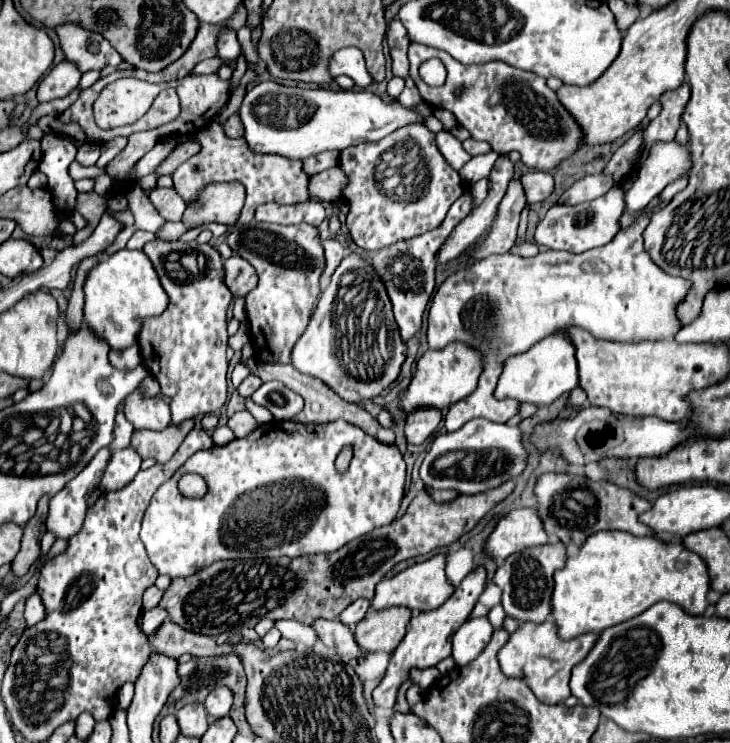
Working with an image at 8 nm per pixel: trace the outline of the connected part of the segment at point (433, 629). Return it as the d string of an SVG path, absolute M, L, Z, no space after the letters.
M478 568L474 572L470 572L460 586L454 590L454 594L436 610L428 610L428 612L416 612L410 618L408 624L408 632L404 636L404 640L398 644L398 648L392 652L390 664L386 668L386 674L382 678L382 682L374 688L372 696L376 700L376 704L384 706L384 708L394 708L396 698L398 698L398 690L400 686L410 680L410 672L416 670L424 670L430 666L436 666L440 660L448 658L452 652L452 636L454 632L468 620L468 614L472 612L474 604L478 602L478 596L484 590L484 580L486 580L486 572L484 568Z

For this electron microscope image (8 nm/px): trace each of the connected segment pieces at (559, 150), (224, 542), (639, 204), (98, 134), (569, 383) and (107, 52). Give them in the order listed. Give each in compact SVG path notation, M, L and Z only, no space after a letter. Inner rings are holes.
M414 42L408 48L408 60L410 78L416 82L424 102L434 108L450 110L458 124L470 130L472 138L490 142L492 150L498 154L518 150L526 166L552 170L580 146L580 128L576 128L572 116L568 116L566 108L556 100L556 92L546 86L546 78L518 70L500 60L466 66L444 50ZM428 58L440 58L448 70L448 78L440 88L430 88L418 74L418 66Z
M274 420L274 422L258 426L252 434L248 434L244 438L232 440L226 446L212 446L208 450L200 450L200 452L192 454L186 460L186 464L180 466L178 472L156 490L150 506L146 508L140 538L146 546L150 562L158 568L160 574L168 574L170 578L196 574L200 568L204 568L204 566L208 566L216 560L228 560L228 558L232 558L232 560L236 560L236 558L276 558L276 556L292 558L292 556L306 556L306 554L316 554L316 552L328 554L328 552L334 552L336 548L342 548L346 542L372 532L372 528L380 528L380 526L390 524L396 518L402 496L404 496L404 478L406 478L406 464L404 464L404 458L402 458L398 446L396 444L384 444L384 442L368 436L366 432L356 428L354 424L348 424L346 420L334 420L334 422L328 422L328 424L300 424L300 422L292 422L292 420ZM346 446L352 446L354 456L352 456L350 468L346 472L338 472L334 468L334 460L342 452L342 448L346 448ZM186 472L196 472L206 480L208 494L204 498L186 498L186 496L180 494L178 480ZM318 490L324 494L324 500L320 504L318 504Z
M654 142L648 152L648 158L638 170L638 178L624 194L624 212L636 214L644 210L650 200L666 188L666 184L680 178L690 168L692 160L686 146L680 146L676 142Z
M132 68L132 70L116 70L116 72L112 72L112 74L104 76L104 78L100 78L100 80L98 80L96 84L92 84L90 88L82 90L80 98L78 98L68 110L64 110L64 112L58 116L58 120L64 122L64 124L70 124L70 122L80 124L80 128L82 128L84 134L86 134L86 138L88 138L90 142L96 142L96 144L106 144L106 142L110 142L110 140L116 138L116 136L130 136L130 134L134 134L134 132L146 130L144 126L140 126L140 122L138 122L138 124L130 124L130 126L116 128L116 130L100 130L100 128L96 126L96 122L94 122L92 104L94 104L94 100L98 98L100 90L102 90L108 82L114 82L114 80L124 78L124 76L134 76L134 78L140 78L140 80L152 80L152 74L148 74L148 72L144 72L144 70L136 70L136 68Z
M558 334L558 336L546 336L544 340L540 340L522 354L510 356L508 362L504 364L494 396L498 400L512 398L518 402L542 406L542 404L552 404L556 398L574 390L576 386L578 386L578 366L572 342L566 336Z
M78 22L56 26L60 46L68 60L76 62L80 72L102 70L106 66L118 66L122 62L120 54L112 48L100 32L82 28Z

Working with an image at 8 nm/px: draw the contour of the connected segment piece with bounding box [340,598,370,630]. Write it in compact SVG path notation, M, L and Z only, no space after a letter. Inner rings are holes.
M364 598L354 600L354 602L340 614L340 622L346 624L350 630L354 630L354 626L364 618L364 614L366 614L368 608L370 608L370 600L364 600Z

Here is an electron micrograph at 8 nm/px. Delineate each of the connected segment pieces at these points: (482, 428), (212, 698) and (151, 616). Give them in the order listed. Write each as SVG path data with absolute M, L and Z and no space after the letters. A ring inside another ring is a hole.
M474 418L468 420L460 430L446 432L434 438L430 450L422 460L420 478L424 484L436 490L456 490L458 494L476 494L496 488L506 480L520 476L526 466L526 454L528 452L522 444L518 428L496 424L484 418ZM448 452L458 454L462 452L462 456L458 456L454 462L444 462L444 456Z
M226 686L214 688L208 694L204 706L206 706L206 712L208 712L210 718L226 716L230 712L230 708L232 708L232 692L230 692L230 688L226 688Z
M152 608L152 610L144 610L140 616L140 628L146 636L150 636L164 620L168 618L168 612L164 608Z

